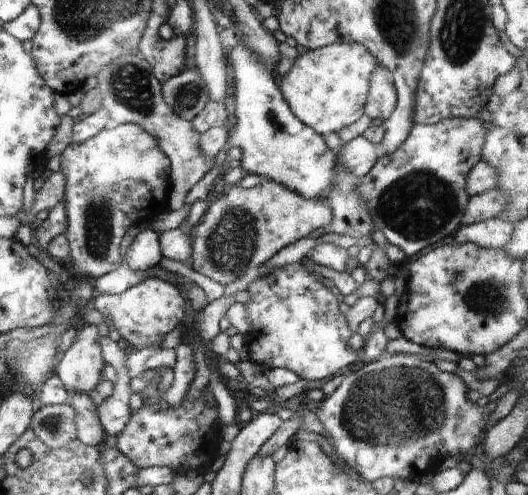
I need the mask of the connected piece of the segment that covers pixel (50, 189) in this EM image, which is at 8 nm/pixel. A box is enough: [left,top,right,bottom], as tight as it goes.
[16,170,66,225]

